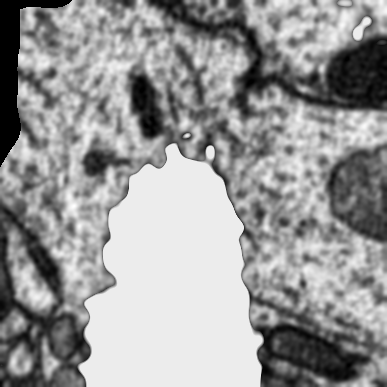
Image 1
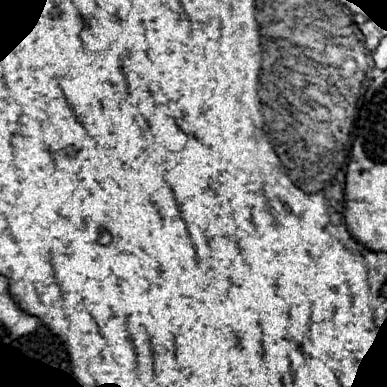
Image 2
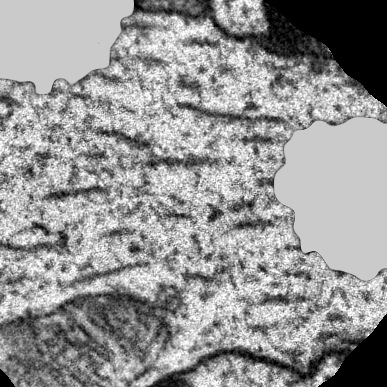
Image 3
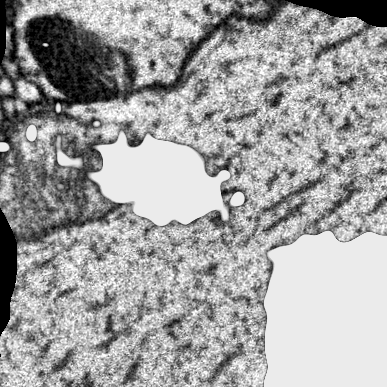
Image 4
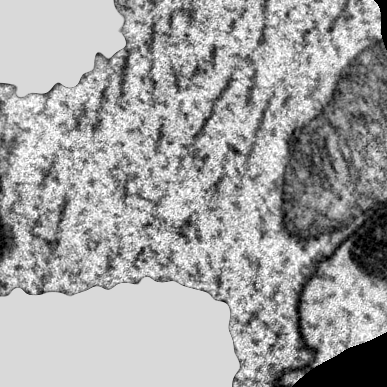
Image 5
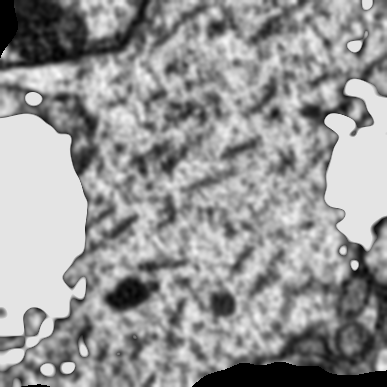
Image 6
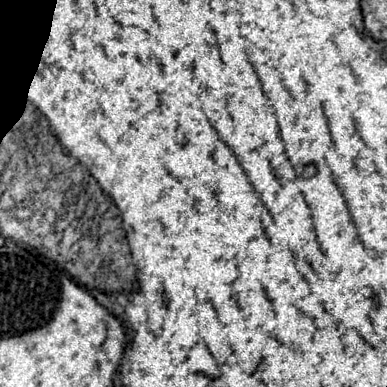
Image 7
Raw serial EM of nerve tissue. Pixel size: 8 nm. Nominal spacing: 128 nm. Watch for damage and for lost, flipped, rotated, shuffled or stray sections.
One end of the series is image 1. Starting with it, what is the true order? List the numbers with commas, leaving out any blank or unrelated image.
1, 6, 4, 3, 5, 2, 7

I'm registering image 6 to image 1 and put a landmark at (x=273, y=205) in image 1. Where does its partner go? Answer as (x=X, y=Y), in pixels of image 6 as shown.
(x=142, y=157)

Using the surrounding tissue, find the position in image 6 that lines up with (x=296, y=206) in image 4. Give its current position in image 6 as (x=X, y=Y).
(x=259, y=151)

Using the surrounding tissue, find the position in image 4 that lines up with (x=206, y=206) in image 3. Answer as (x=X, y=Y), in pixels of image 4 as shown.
(x=260, y=204)

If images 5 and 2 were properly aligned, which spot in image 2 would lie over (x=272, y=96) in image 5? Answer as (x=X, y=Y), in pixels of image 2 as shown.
(x=211, y=74)

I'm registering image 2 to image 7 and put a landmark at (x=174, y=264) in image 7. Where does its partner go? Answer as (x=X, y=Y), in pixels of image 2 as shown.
(x=267, y=210)

